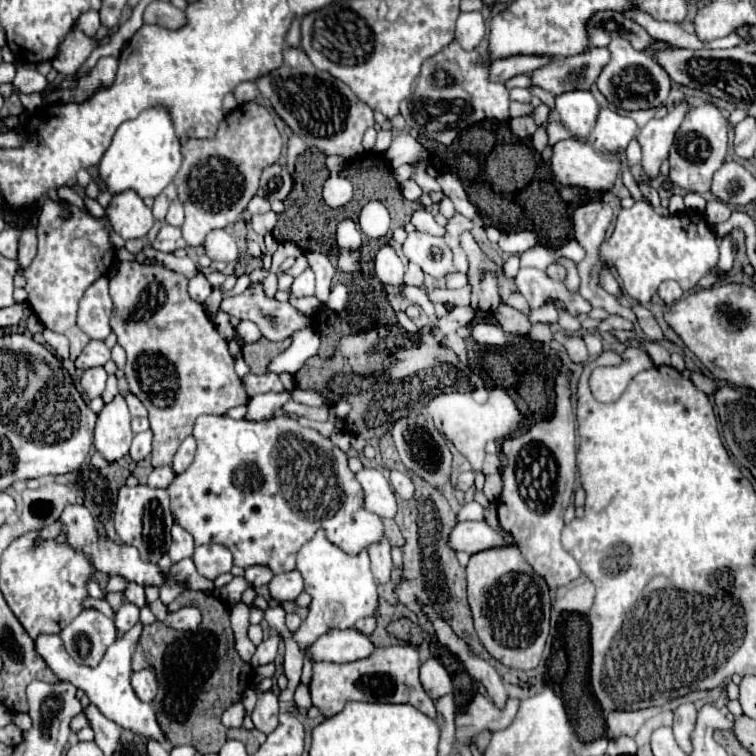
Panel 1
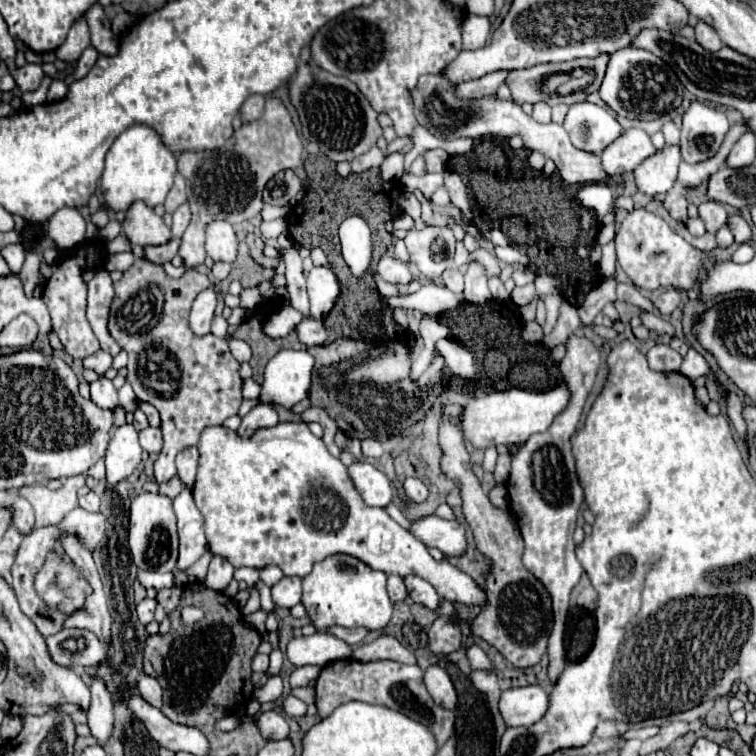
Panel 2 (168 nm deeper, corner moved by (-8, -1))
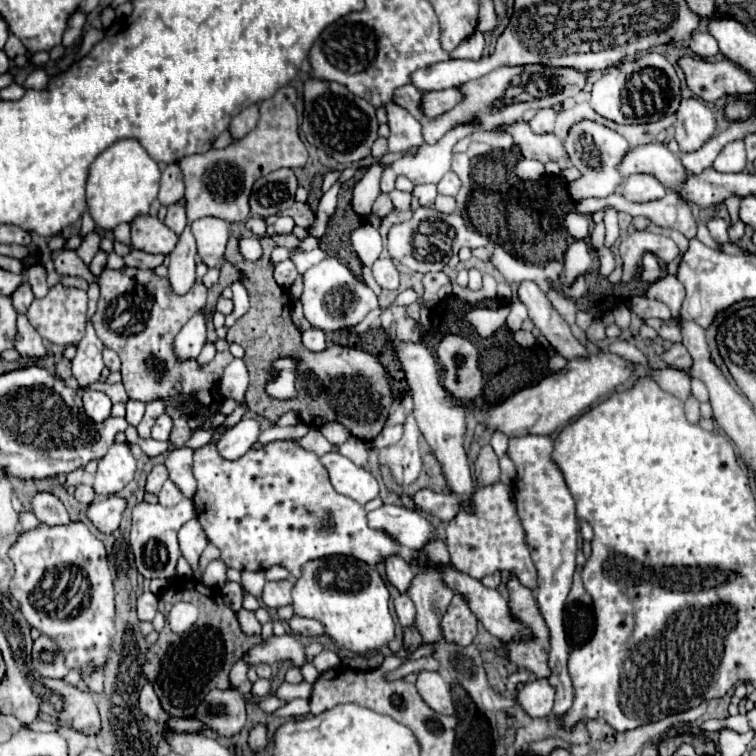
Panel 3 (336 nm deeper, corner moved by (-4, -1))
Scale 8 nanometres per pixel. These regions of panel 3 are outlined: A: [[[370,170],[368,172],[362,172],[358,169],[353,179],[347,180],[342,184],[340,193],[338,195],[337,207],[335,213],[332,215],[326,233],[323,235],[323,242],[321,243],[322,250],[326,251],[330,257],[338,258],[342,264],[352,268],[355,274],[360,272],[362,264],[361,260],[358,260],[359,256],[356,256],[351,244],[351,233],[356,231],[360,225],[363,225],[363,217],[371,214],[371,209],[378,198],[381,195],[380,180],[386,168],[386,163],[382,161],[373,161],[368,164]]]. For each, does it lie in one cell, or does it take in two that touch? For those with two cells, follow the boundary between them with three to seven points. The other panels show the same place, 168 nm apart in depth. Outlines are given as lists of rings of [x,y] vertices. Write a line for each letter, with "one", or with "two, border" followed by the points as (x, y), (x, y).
A: two, border (362, 172), (353, 185), (350, 202), (351, 207), (362, 217)

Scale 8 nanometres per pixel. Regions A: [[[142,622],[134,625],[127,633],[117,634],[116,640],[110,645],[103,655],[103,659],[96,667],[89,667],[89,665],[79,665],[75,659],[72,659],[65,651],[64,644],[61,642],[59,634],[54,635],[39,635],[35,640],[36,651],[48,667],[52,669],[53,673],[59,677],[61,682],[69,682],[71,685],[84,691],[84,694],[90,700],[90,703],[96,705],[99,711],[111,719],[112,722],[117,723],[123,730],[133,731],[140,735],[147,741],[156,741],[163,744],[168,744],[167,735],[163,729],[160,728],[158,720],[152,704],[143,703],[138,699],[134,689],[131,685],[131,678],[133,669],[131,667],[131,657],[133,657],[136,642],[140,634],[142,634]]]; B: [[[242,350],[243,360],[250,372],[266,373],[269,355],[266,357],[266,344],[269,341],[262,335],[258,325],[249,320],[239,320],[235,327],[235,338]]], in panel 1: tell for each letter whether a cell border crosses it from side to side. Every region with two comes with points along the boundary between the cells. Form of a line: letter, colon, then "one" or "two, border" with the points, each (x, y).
A: one
B: two, border (262, 335), (253, 342), (246, 342), (238, 335), (235, 336)

